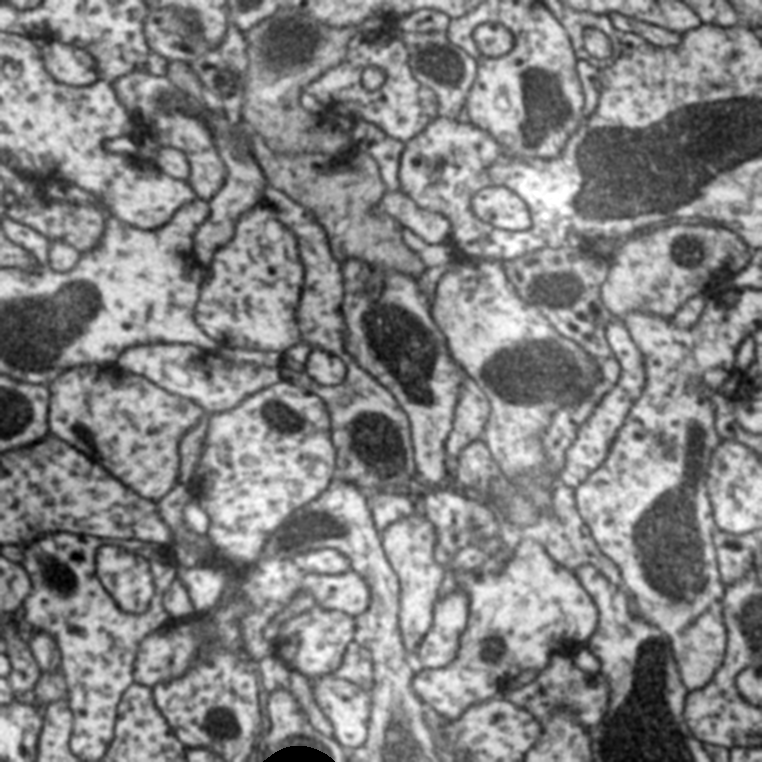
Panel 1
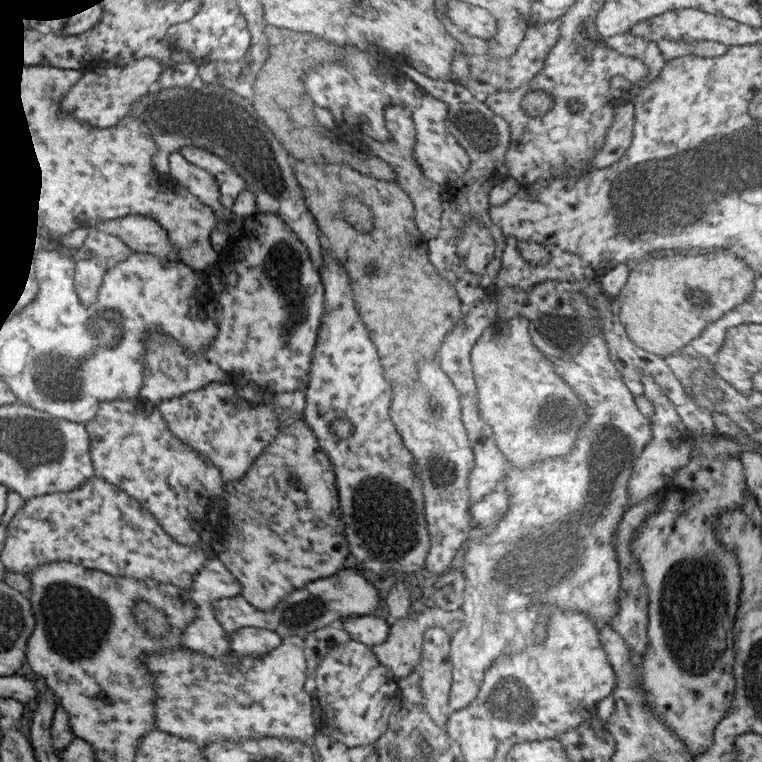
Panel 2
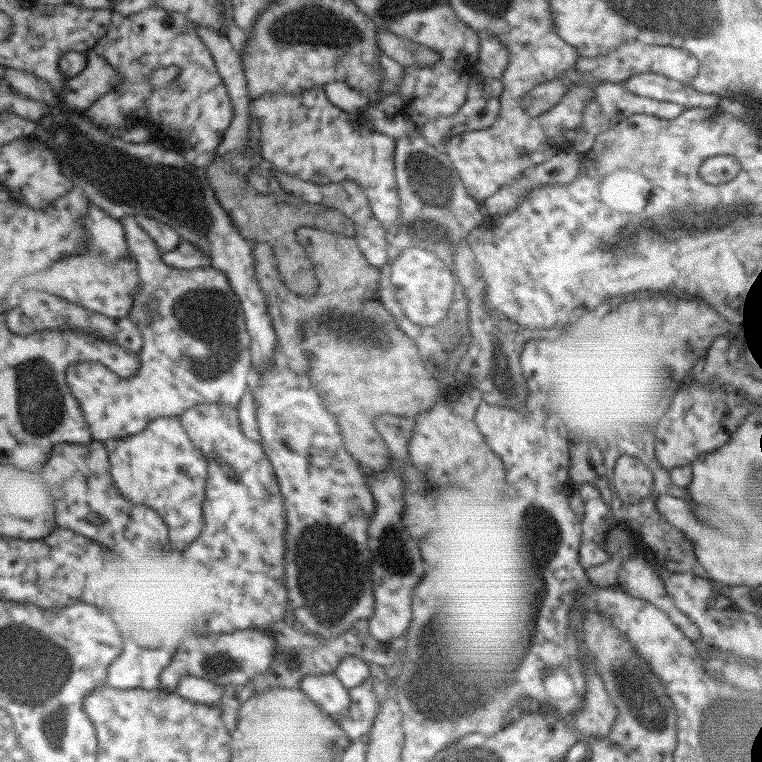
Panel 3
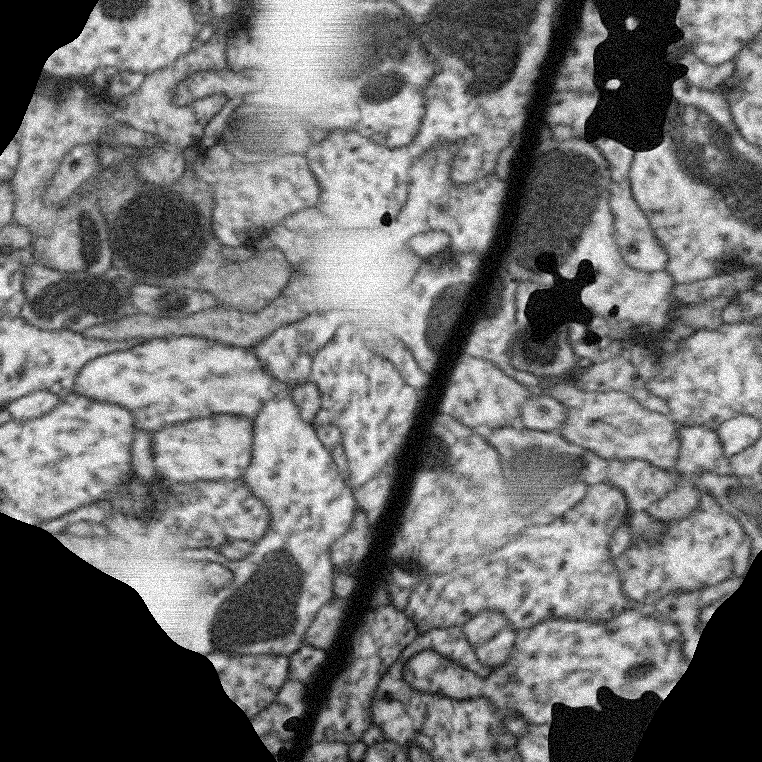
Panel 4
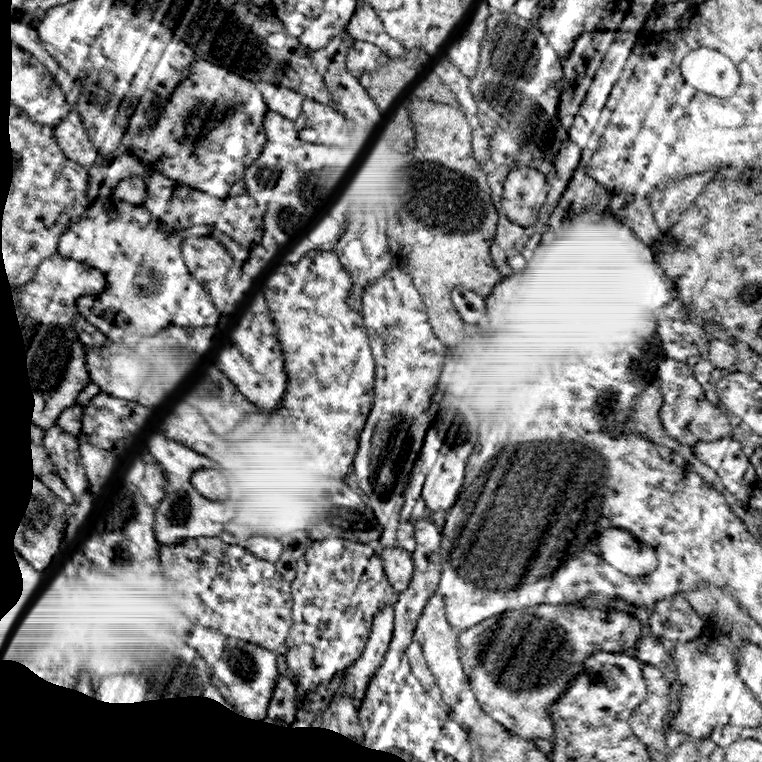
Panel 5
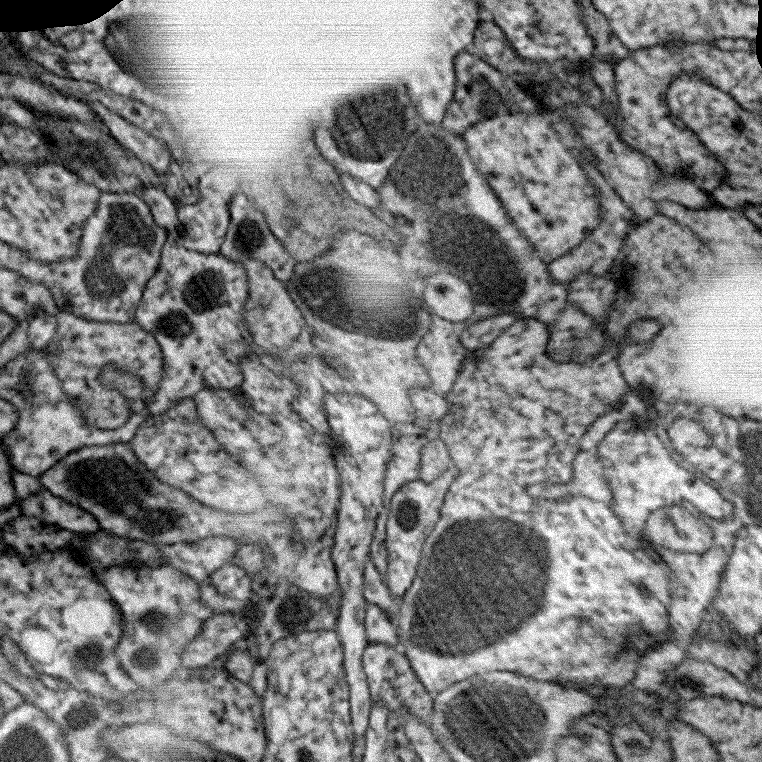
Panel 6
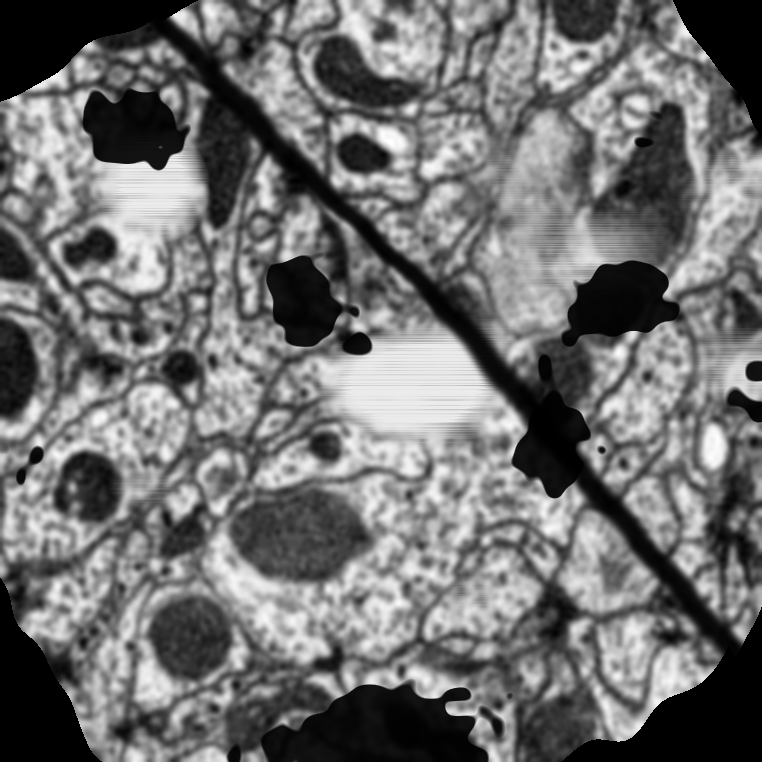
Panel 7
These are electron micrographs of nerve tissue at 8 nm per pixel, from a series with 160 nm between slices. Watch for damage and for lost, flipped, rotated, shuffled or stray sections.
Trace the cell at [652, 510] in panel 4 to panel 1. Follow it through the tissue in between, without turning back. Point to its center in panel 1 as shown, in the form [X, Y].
[357, 666]

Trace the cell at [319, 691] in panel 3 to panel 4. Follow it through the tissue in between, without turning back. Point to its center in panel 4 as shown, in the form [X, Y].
[562, 502]

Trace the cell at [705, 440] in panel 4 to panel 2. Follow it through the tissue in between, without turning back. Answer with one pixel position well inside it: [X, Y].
[549, 550]

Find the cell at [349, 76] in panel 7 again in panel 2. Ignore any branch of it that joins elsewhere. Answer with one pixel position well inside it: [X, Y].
[144, 235]

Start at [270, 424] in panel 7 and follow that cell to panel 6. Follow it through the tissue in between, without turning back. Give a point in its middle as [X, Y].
[375, 590]

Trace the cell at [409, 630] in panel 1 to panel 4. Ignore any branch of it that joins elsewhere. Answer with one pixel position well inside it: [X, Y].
[610, 421]

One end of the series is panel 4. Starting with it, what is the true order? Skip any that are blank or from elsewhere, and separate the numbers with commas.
4, 1, 2, 3, 5, 6, 7

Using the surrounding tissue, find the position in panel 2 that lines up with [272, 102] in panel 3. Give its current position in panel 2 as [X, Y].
[307, 30]

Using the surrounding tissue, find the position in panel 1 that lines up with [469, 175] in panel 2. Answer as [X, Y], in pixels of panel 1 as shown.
[445, 119]

